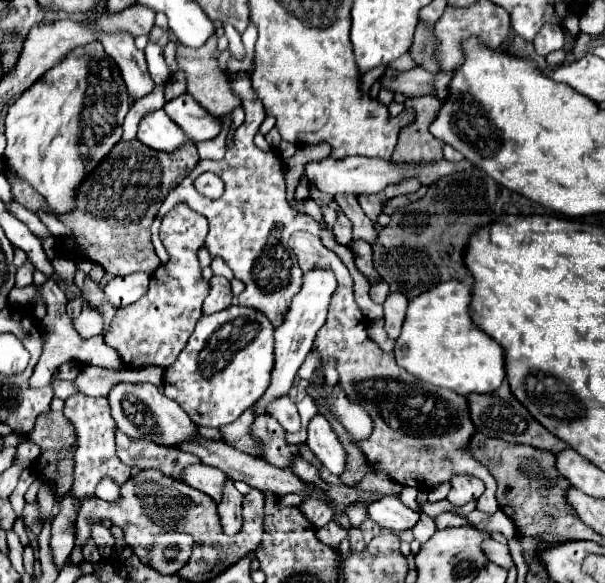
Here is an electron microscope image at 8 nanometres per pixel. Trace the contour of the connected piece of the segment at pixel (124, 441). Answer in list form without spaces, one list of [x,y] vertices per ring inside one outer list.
[[[117,432],[117,456],[129,464],[139,468],[159,468],[165,476],[181,478],[183,466],[199,462],[199,458],[191,452],[183,452],[179,448],[155,446],[153,442],[135,442],[123,432]]]

